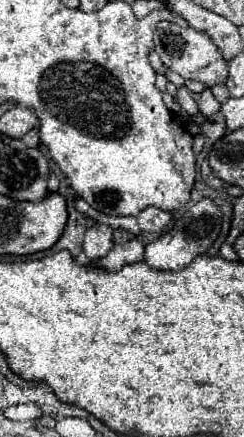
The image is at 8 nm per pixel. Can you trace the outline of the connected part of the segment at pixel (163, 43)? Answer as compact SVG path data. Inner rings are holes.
M159 22L153 38L153 48L161 56L161 62L165 64L165 68L181 74L185 80L199 80L205 86L215 86L225 82L227 60L223 60L219 48L203 32L197 32L189 26L181 28L179 24L173 24L173 22Z

